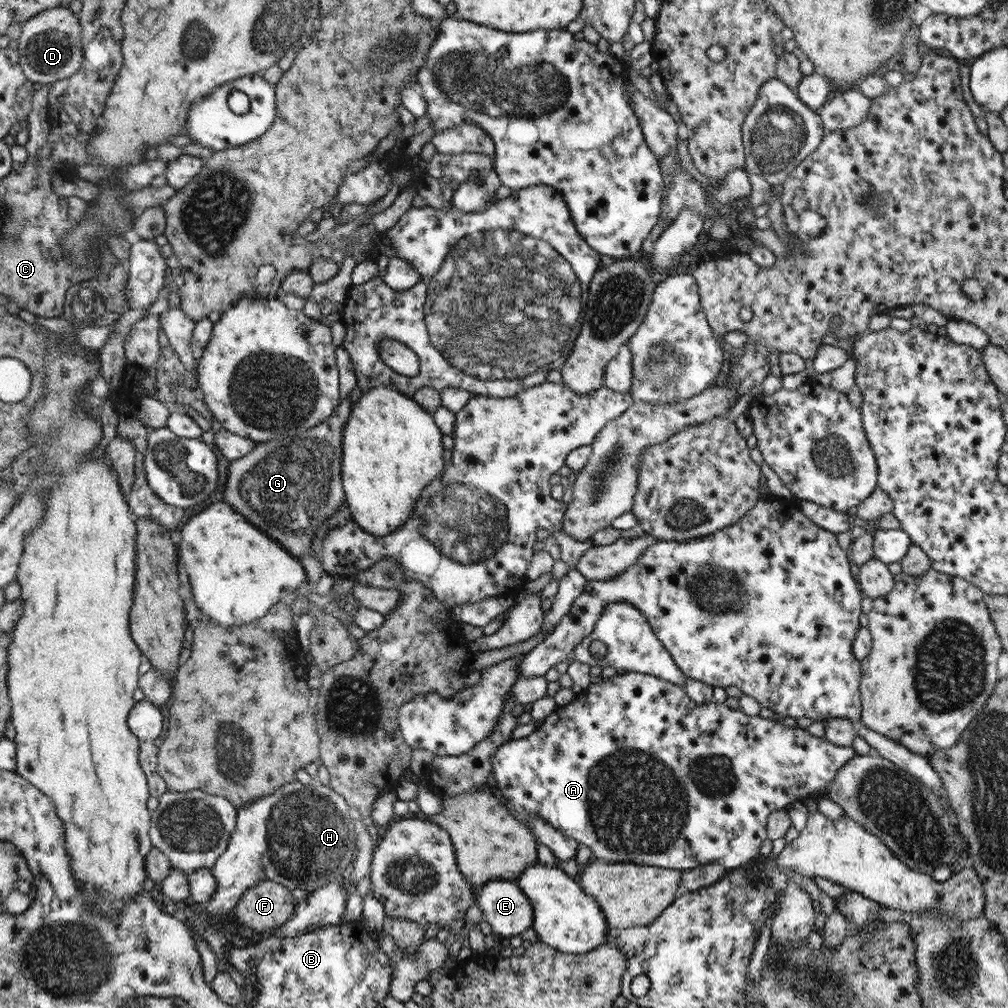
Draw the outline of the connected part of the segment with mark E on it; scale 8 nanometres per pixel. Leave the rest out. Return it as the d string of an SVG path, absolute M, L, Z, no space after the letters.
M516 881L487 882L478 897L478 907L497 936L509 938L533 926L532 904Z

